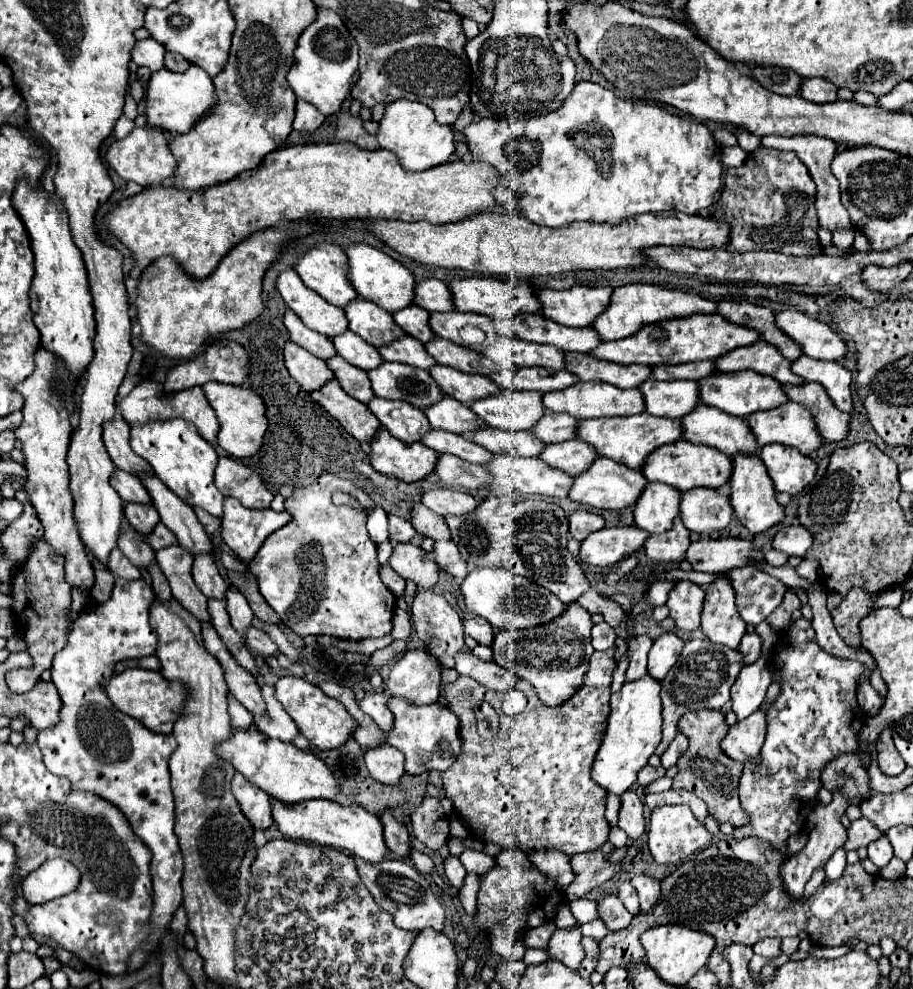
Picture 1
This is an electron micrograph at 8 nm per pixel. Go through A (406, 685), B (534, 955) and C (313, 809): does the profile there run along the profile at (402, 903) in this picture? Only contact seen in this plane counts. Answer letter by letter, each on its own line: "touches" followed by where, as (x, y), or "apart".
A: apart
B: apart
C: touches (367, 861)

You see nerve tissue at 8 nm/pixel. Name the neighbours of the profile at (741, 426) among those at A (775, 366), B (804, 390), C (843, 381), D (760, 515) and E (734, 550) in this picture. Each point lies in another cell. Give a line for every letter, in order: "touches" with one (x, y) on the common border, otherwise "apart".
A: apart
B: apart
C: apart
D: touches (744, 452)
E: apart

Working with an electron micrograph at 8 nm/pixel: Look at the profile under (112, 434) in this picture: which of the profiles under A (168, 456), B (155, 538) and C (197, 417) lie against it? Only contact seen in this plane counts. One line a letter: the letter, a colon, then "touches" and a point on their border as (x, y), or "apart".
A: touches (138, 454)
B: apart
C: touches (126, 420)

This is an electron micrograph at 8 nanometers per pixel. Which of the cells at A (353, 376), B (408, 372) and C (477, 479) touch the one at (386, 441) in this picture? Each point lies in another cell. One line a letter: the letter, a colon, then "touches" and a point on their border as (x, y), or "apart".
A: apart
B: apart
C: touches (435, 463)

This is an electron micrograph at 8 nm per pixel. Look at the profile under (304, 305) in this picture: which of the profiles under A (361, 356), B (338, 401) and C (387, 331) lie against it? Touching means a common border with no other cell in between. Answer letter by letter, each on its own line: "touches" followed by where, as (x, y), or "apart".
A: touches (339, 334)
B: apart
C: touches (346, 318)

